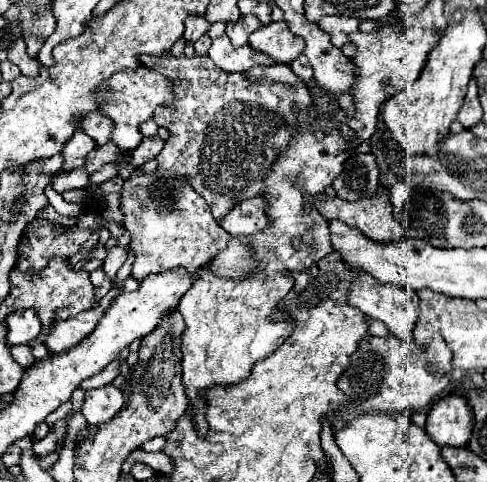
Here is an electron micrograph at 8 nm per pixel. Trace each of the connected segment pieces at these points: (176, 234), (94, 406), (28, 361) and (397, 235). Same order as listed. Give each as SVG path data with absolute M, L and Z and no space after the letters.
M135 169L131 179L125 181L121 191L121 211L123 211L123 227L131 233L131 247L135 251L135 263L131 277L137 281L143 281L151 273L165 273L171 269L185 269L187 273L197 273L203 265L207 265L219 251L227 249L229 233L217 225L217 221L211 215L209 205L195 193L185 181L171 181L171 179L157 179L151 175L139 175Z
M105 385L99 389L85 391L85 403L81 407L81 413L87 417L89 423L105 423L115 417L123 403L125 399L121 391L113 385Z
M24 344L11 346L11 355L23 368L31 365L35 361L35 358L31 353L31 348Z
M379 187L377 189L377 195L373 197L365 197L365 199L359 199L359 201L343 201L339 197L327 197L325 193L321 193L319 197L313 197L311 201L307 201L309 205L315 205L319 209L319 213L323 217L327 217L329 221L341 221L349 227L355 227L359 229L363 235L367 235L369 239L377 241L377 243L393 243L393 241L401 241L405 237L405 231L403 227L393 219L393 205L391 205L391 199L389 199L389 189L387 187Z

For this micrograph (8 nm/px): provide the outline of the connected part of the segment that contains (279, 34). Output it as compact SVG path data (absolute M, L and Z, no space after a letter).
M277 21L277 23L259 27L249 37L249 45L253 45L253 49L263 51L269 57L273 57L285 65L291 63L305 49L305 41L301 41L301 37L293 35L289 31L289 27L285 25L285 21Z

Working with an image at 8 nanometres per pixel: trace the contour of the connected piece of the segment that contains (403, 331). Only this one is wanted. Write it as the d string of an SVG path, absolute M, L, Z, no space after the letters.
M351 269L355 275L351 289L349 289L349 303L363 311L365 315L379 319L387 325L391 333L395 333L399 339L411 339L413 329L419 317L419 297L411 289L397 289L397 285L381 285L369 277L369 273L357 273L357 269Z

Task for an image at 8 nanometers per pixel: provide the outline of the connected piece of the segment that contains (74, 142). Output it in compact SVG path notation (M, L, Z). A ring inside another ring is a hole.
M83 131L73 133L73 137L65 143L65 149L61 149L61 155L63 155L63 161L65 161L65 165L61 167L61 173L83 167L85 157L93 147L95 147L95 141L89 135L85 135Z

